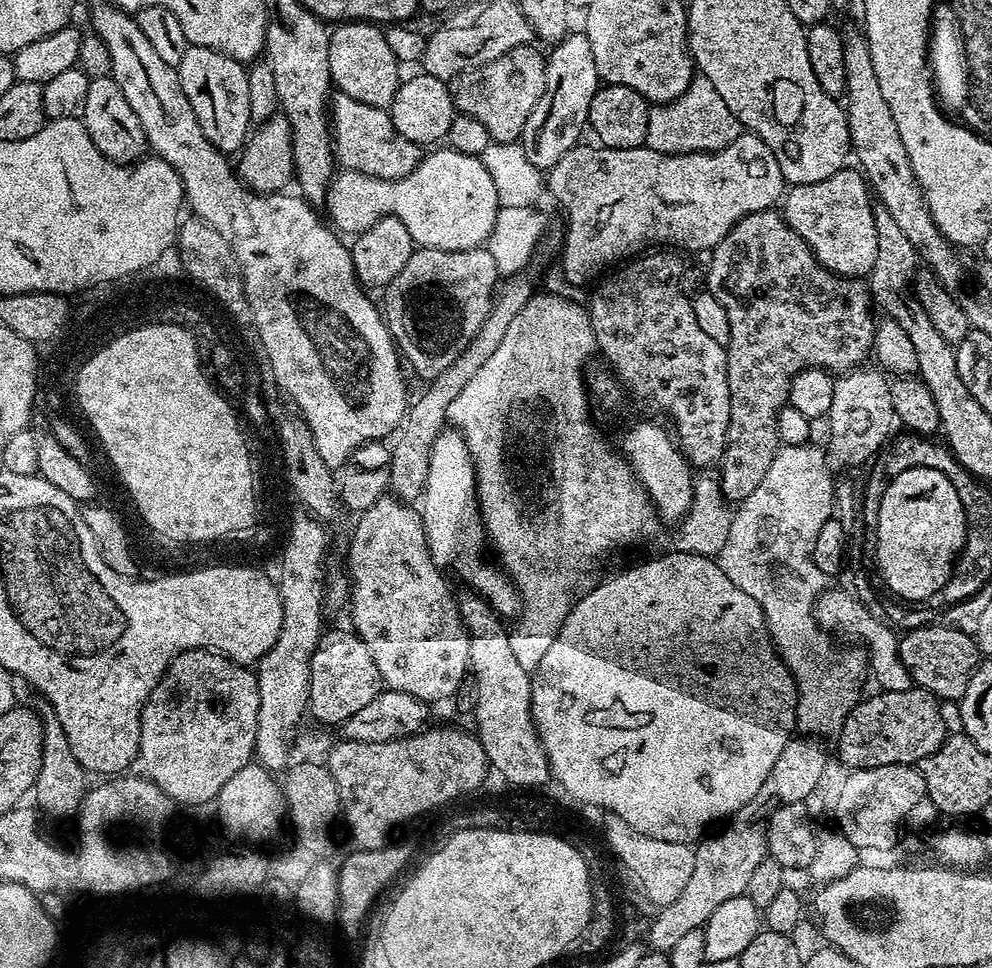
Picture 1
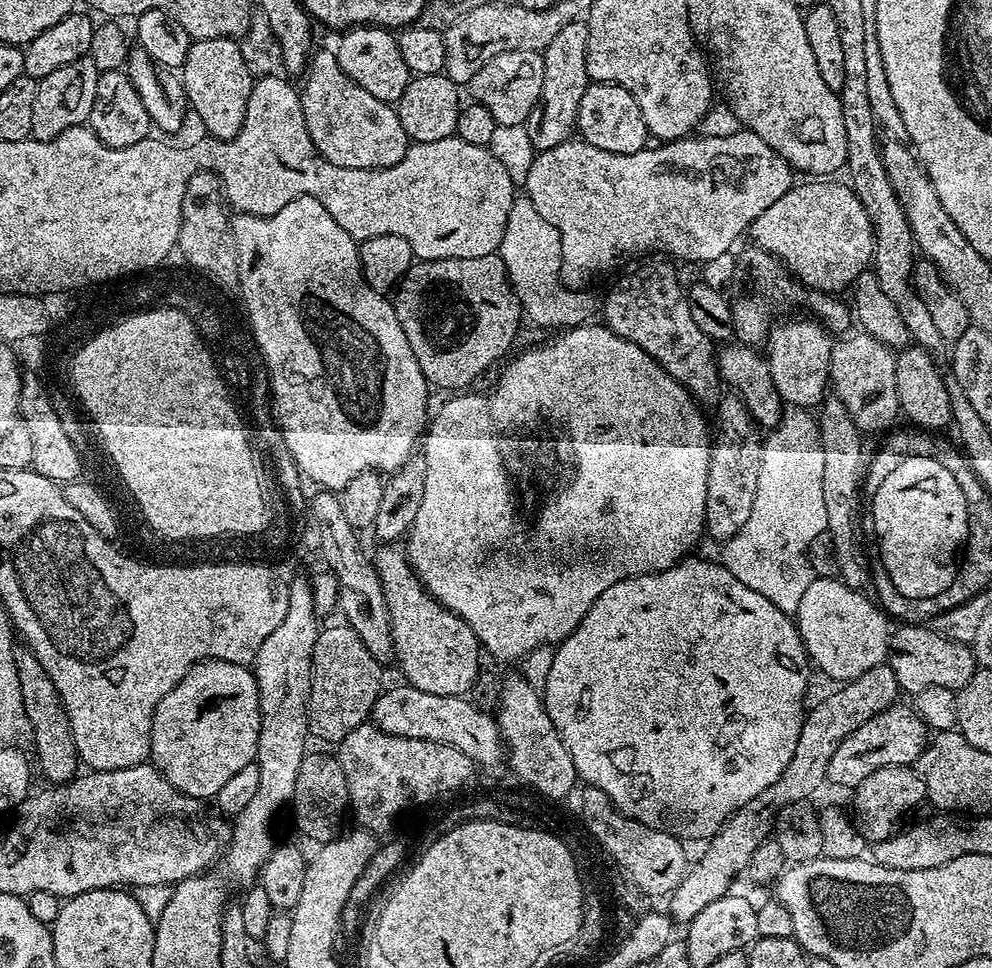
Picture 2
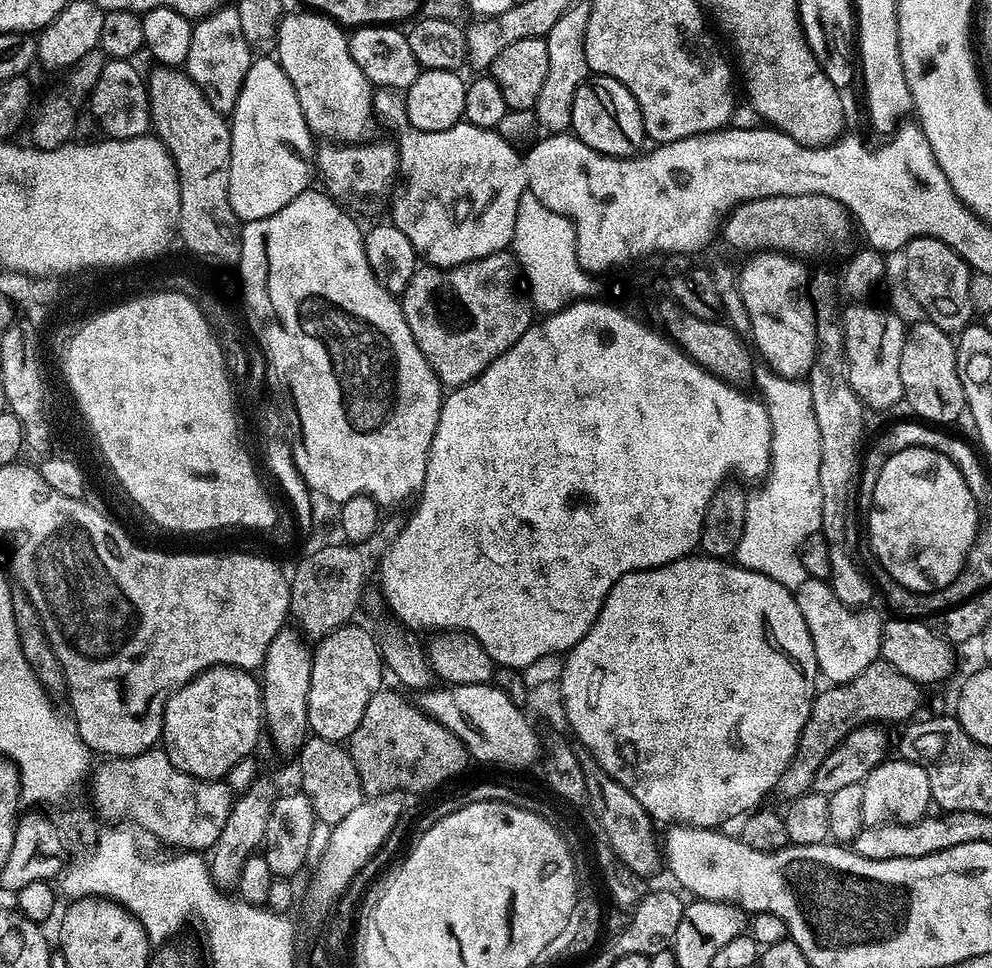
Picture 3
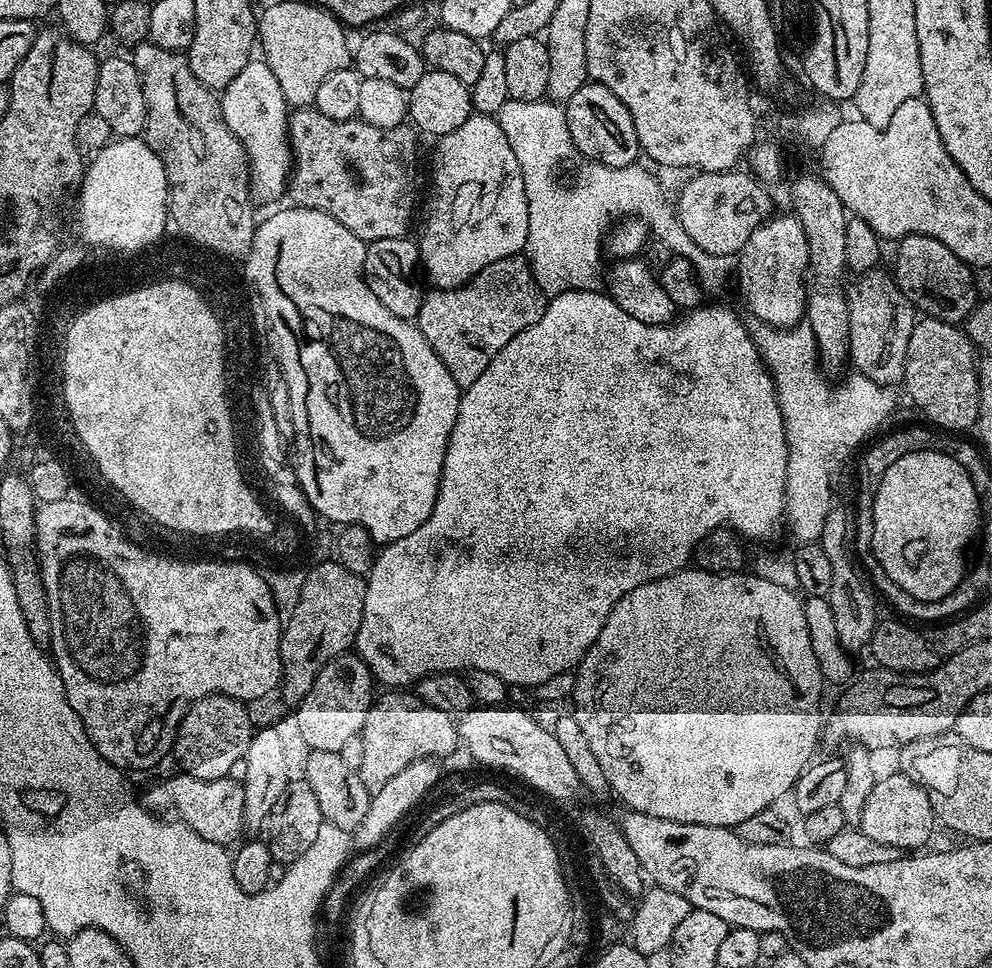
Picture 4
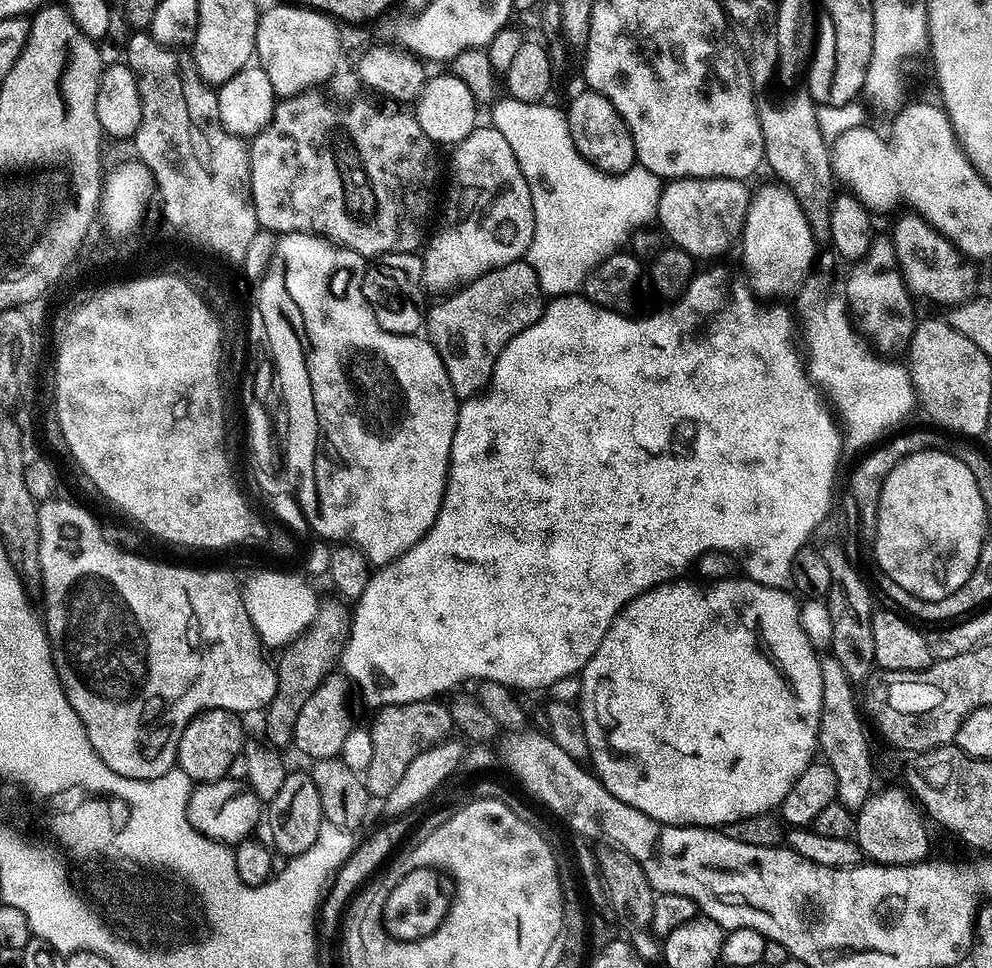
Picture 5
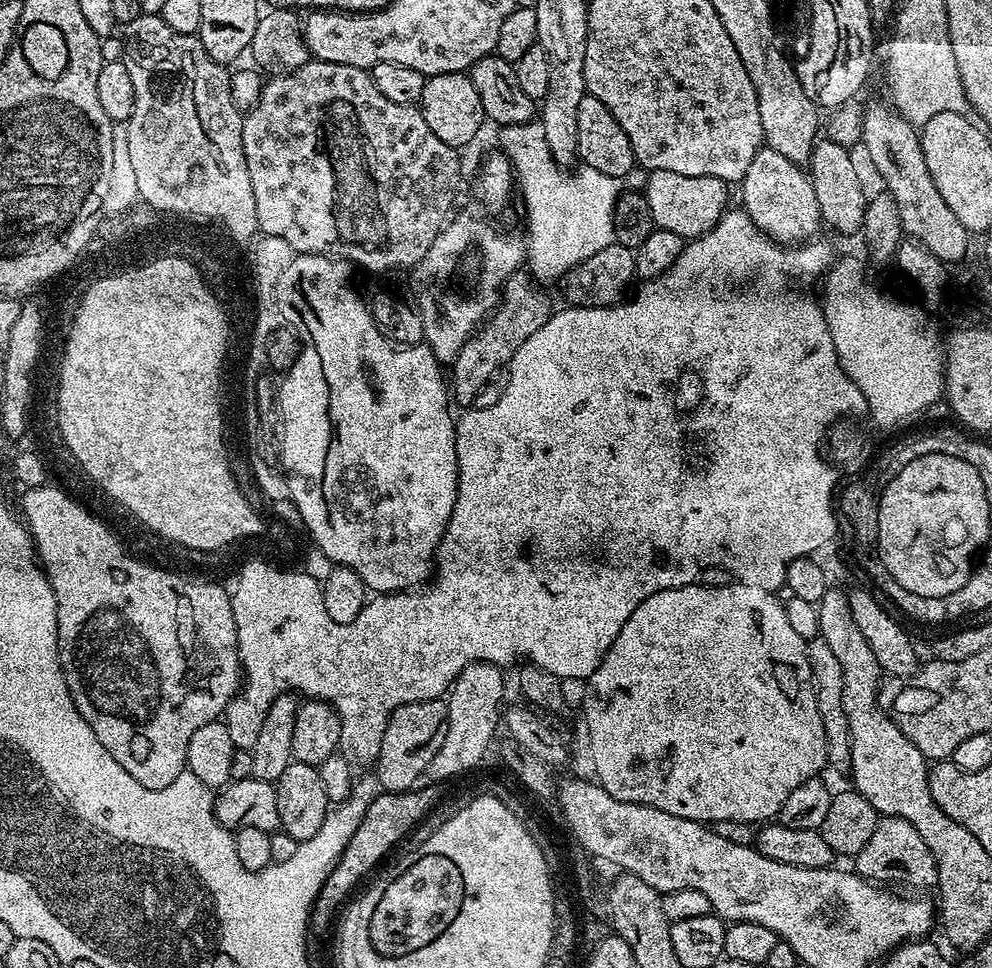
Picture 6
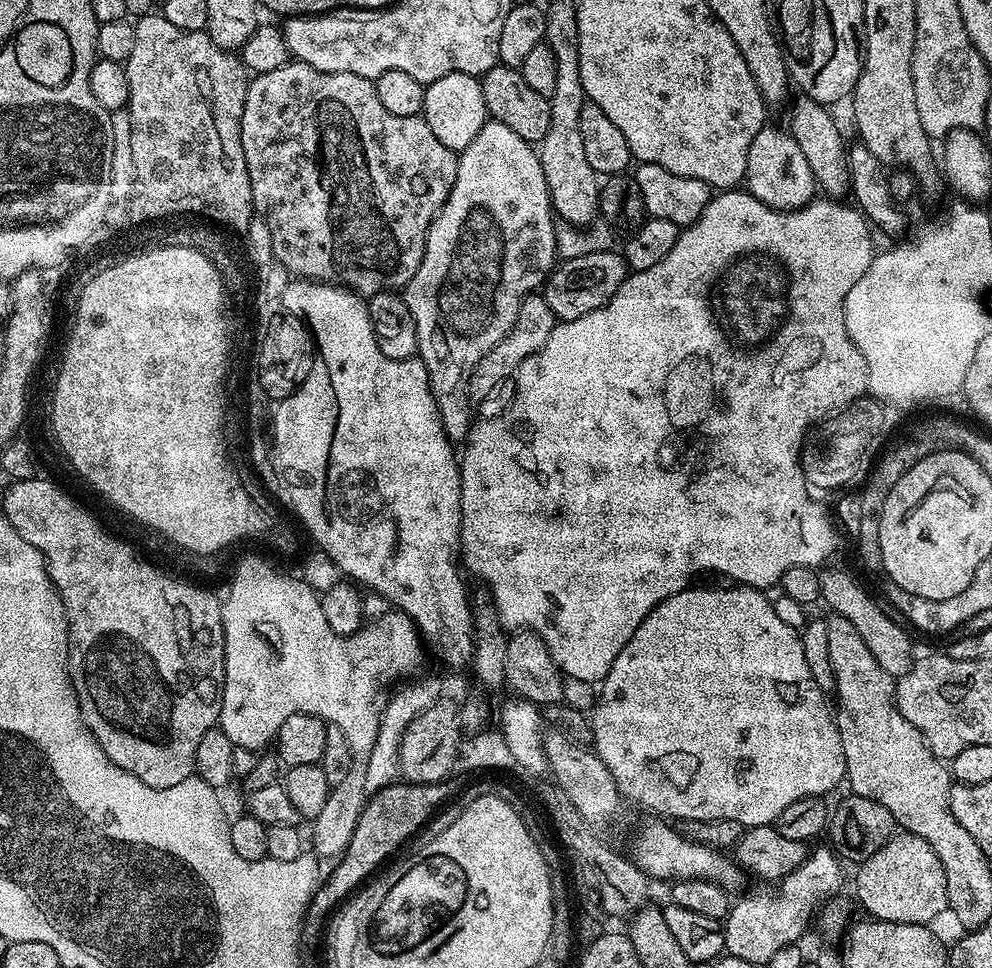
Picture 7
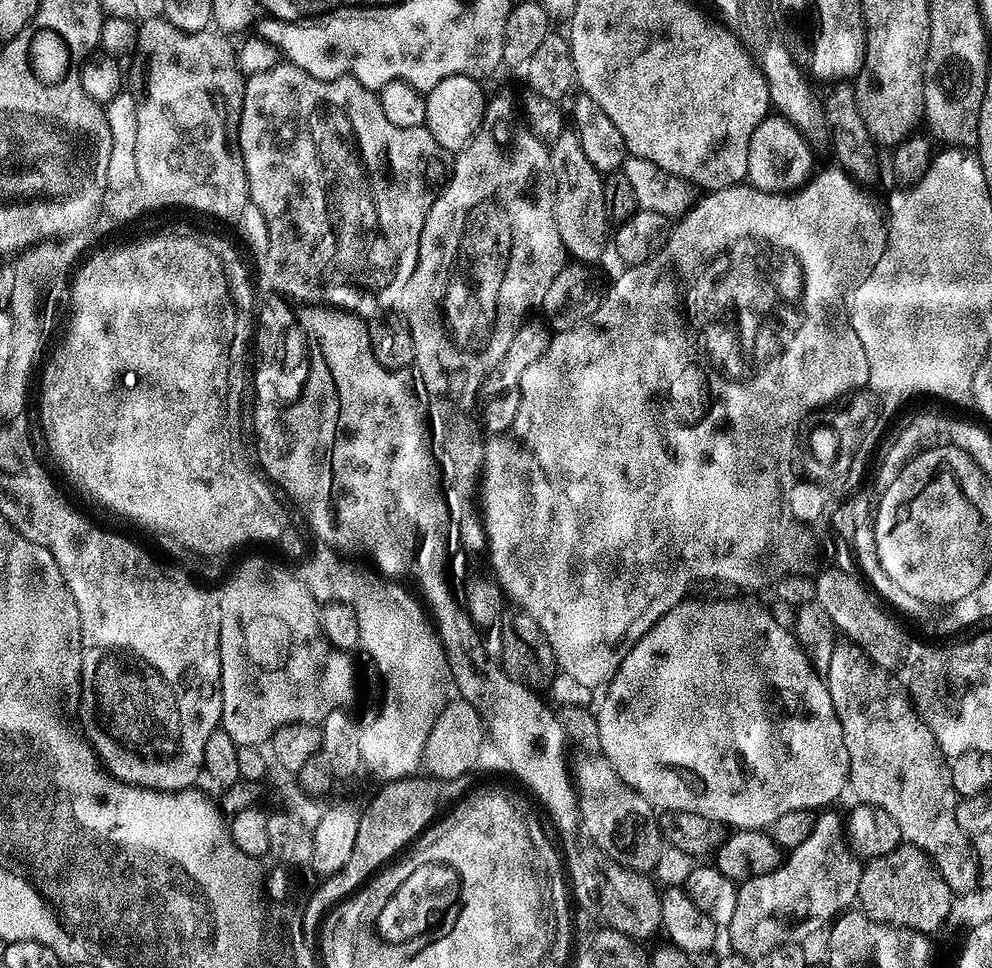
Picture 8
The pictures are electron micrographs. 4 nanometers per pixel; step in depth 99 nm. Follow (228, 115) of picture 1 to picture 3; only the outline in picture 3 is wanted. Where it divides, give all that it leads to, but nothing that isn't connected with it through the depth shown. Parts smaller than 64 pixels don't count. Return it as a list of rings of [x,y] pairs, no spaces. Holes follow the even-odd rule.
[[[236,7],[218,8],[208,16],[199,17],[193,23],[186,71],[202,90],[202,94],[206,94],[214,110],[222,114],[235,113],[242,82],[246,78],[246,70],[250,70],[253,59],[254,53],[246,42],[246,34],[242,34],[242,21],[238,18]]]

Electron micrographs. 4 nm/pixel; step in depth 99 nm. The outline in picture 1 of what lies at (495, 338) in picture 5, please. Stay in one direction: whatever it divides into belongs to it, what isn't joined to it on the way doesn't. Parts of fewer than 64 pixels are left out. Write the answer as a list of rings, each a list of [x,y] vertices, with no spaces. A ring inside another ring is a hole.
[[[417,247],[413,251],[410,262],[402,266],[398,278],[383,289],[382,315],[388,325],[388,333],[396,342],[397,349],[405,361],[412,363],[412,368],[423,378],[431,378],[442,374],[446,366],[470,346],[474,334],[482,330],[482,322],[490,314],[492,295],[496,293],[498,273],[494,266],[494,258],[490,258],[487,247],[471,248],[470,250],[434,250],[433,248]]]

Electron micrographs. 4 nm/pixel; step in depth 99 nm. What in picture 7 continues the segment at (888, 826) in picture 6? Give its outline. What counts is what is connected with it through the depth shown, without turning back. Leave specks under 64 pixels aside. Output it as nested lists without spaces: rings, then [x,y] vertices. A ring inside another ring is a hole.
[[[897,831],[855,870],[856,896],[871,919],[931,925],[935,916],[949,911],[946,870],[942,870],[942,862],[938,862],[938,854],[934,854],[934,846],[930,846],[926,838]]]

